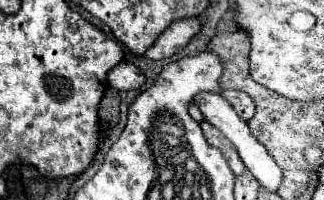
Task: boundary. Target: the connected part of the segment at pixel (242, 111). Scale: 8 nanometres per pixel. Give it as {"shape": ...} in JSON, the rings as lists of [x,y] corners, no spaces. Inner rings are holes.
{"shape":[[[223,90],[221,96],[235,108],[235,112],[243,118],[249,120],[255,114],[255,104],[253,98],[247,92],[239,92],[239,90]]]}

